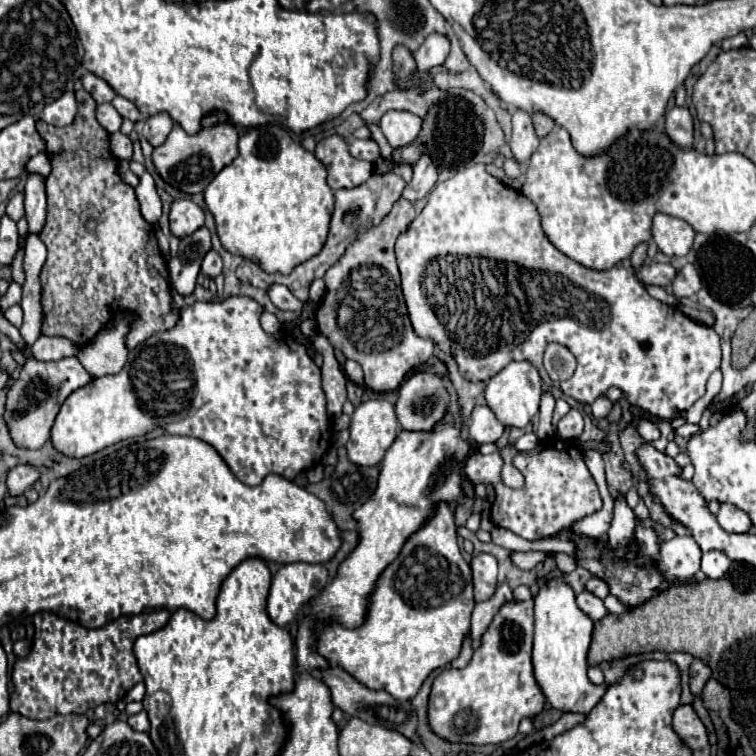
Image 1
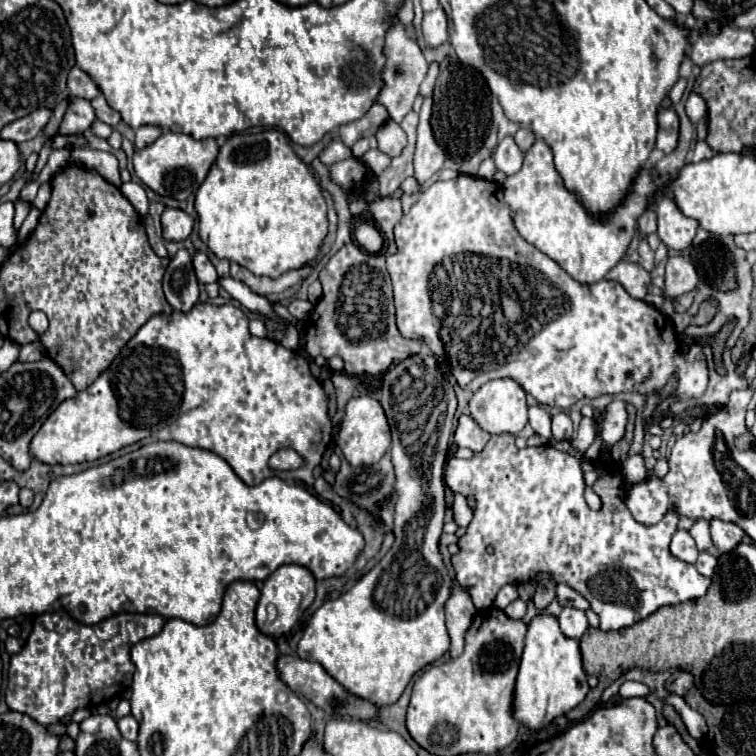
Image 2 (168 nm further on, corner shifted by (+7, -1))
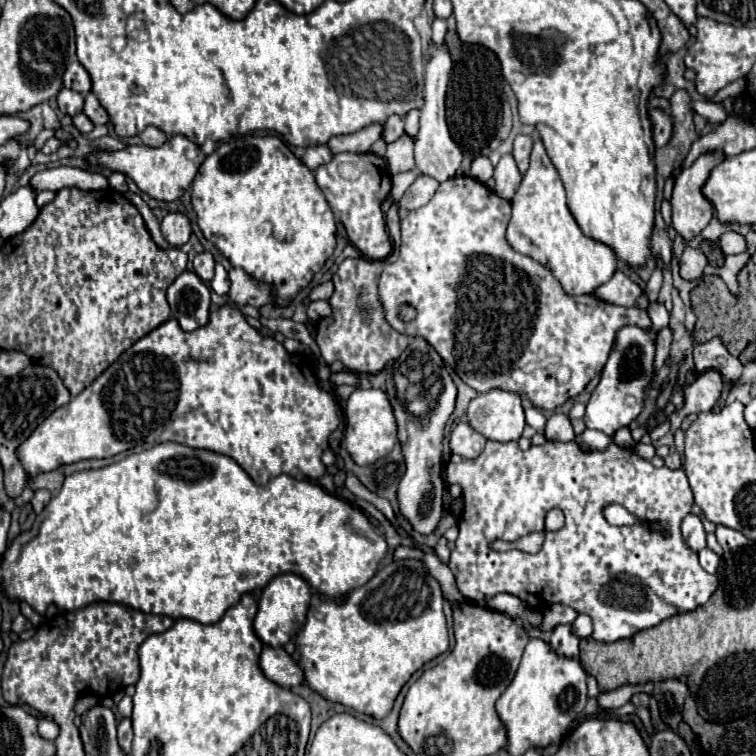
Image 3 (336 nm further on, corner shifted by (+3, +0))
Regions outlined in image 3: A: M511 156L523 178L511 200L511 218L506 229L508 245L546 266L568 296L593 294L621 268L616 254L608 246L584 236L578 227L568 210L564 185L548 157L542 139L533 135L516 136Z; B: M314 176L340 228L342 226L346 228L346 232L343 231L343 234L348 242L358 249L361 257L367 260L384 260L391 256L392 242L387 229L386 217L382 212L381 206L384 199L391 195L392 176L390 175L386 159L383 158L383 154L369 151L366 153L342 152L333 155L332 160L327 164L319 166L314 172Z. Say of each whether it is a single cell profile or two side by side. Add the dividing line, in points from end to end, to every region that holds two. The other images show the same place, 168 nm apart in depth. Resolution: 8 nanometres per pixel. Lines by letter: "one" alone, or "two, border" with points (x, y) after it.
A: two, border (534, 137), (529, 164), (527, 170), (522, 174)
B: one

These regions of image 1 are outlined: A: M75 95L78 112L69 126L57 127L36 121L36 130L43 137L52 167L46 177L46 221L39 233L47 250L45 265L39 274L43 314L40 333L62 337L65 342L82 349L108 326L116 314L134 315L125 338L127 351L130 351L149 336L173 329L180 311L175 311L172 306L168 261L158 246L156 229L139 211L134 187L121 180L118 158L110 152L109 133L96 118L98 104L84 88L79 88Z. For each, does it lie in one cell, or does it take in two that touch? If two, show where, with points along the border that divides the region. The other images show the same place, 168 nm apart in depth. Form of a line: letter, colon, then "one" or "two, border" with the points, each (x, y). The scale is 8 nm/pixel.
A: one

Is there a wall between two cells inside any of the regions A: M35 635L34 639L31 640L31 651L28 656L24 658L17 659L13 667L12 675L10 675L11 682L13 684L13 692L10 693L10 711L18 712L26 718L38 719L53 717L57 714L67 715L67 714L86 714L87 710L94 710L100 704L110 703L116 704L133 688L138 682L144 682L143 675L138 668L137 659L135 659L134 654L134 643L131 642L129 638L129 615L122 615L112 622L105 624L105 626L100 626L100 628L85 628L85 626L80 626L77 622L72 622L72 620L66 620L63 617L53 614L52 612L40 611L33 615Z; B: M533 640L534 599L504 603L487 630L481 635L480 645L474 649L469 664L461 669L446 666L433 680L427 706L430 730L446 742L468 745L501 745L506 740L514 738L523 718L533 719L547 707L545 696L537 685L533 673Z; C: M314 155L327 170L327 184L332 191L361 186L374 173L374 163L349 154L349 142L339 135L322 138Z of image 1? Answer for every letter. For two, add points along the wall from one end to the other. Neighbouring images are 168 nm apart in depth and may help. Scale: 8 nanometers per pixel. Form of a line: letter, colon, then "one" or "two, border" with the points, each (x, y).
A: one
B: one
C: one

